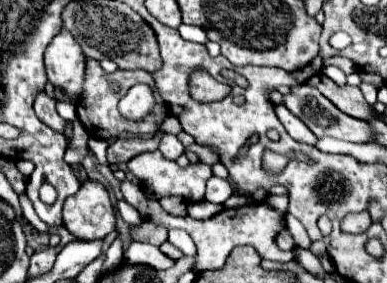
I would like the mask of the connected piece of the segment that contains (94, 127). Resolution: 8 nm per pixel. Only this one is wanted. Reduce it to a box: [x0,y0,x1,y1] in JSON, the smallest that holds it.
[76,59,168,139]

